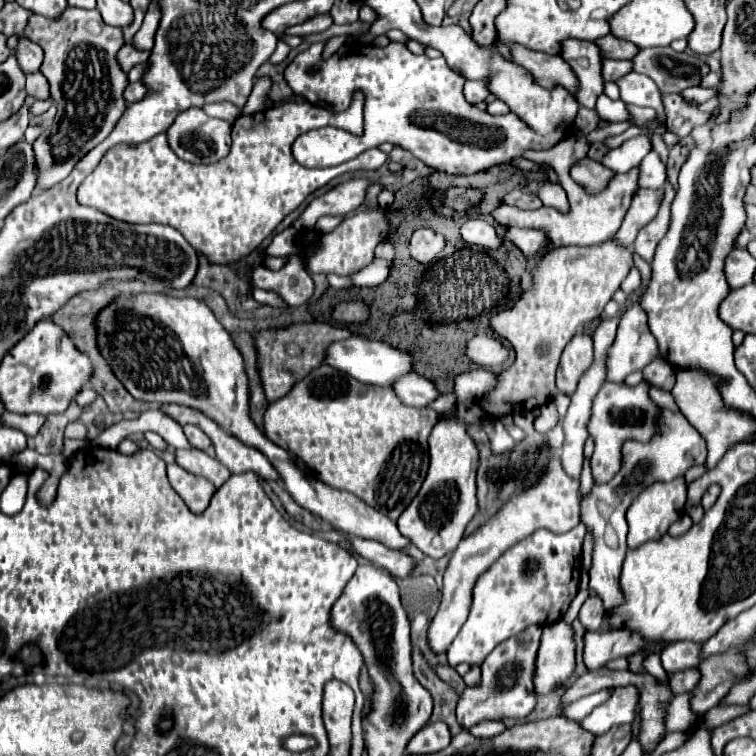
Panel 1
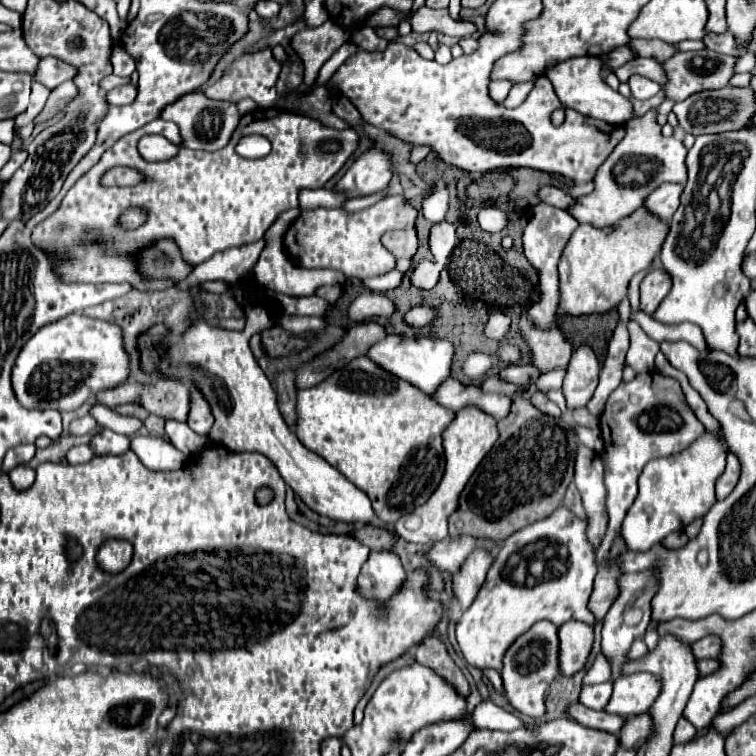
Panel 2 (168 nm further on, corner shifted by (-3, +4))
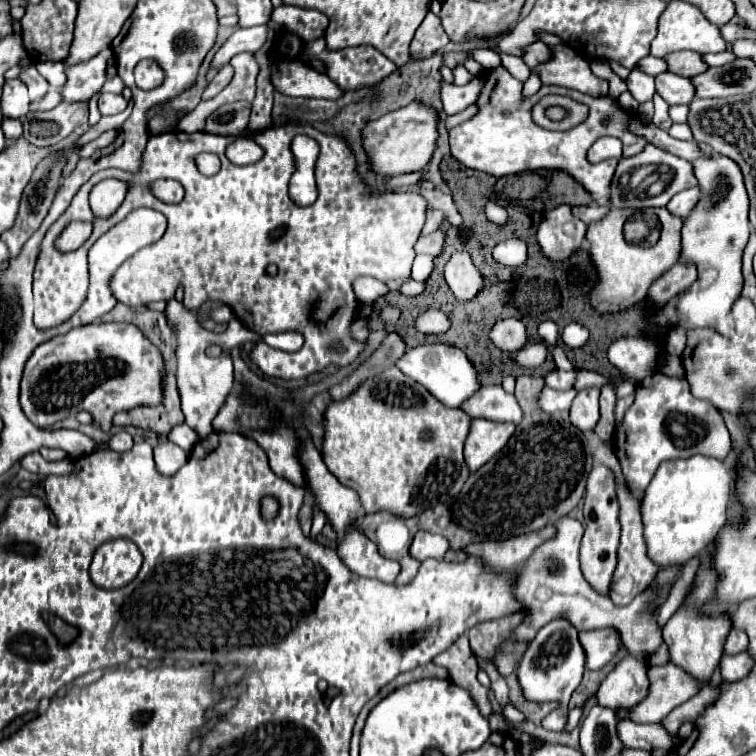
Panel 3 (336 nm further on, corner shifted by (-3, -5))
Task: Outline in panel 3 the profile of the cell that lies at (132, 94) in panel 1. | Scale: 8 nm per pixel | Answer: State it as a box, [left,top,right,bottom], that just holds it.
[99,93,127,115]

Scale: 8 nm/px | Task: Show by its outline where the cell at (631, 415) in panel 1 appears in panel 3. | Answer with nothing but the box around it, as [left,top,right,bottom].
[615,373,731,493]

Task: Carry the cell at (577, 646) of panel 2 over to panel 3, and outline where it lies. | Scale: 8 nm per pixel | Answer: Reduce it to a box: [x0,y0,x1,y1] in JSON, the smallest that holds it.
[579,627,621,669]

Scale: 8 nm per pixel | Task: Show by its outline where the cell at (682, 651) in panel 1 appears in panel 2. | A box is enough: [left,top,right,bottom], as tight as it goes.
[691,636,721,660]

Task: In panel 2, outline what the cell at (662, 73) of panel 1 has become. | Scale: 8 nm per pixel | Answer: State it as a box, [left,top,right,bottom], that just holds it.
[661,48,735,102]

